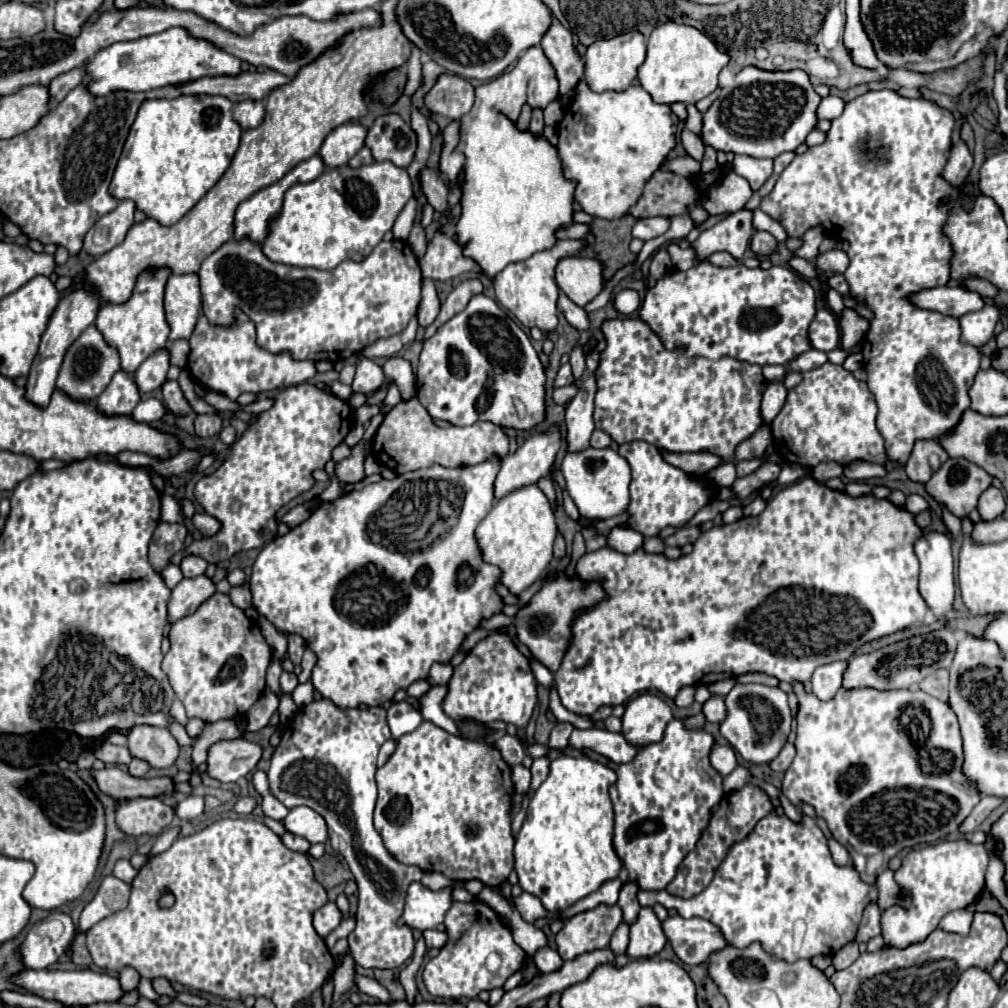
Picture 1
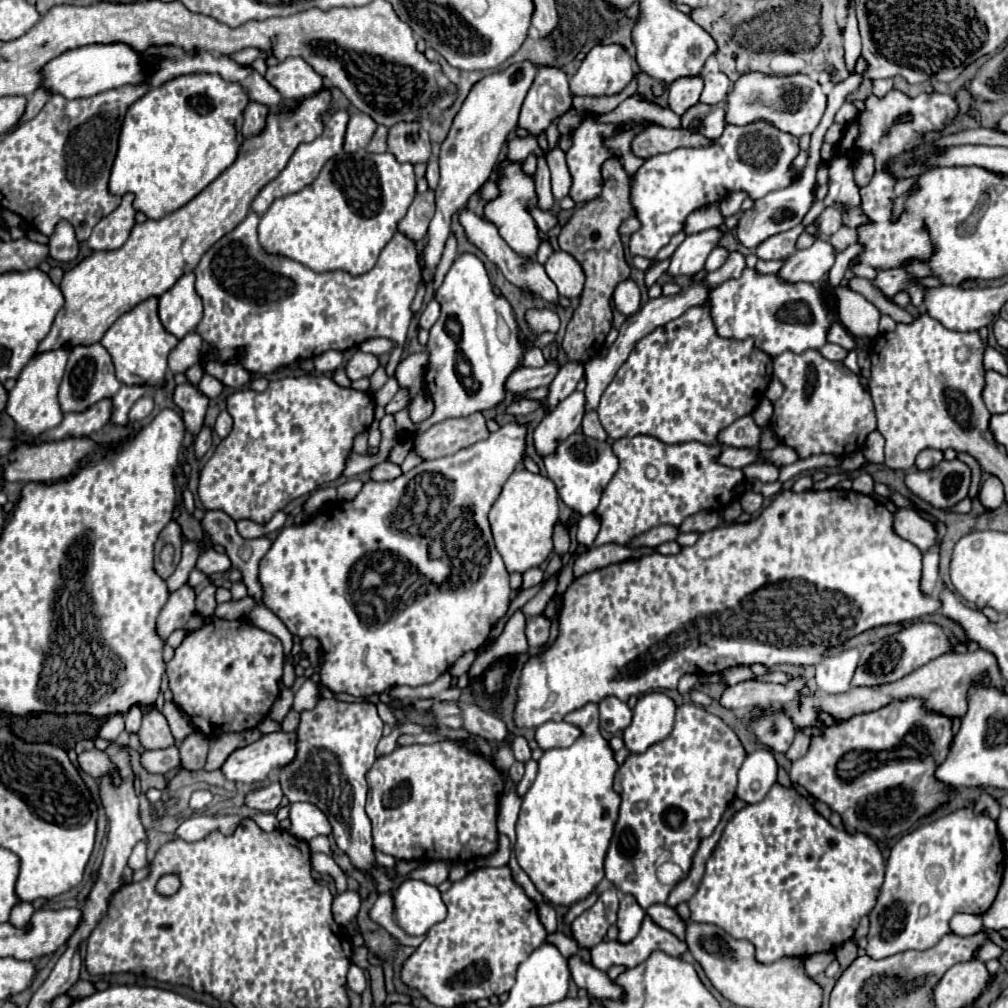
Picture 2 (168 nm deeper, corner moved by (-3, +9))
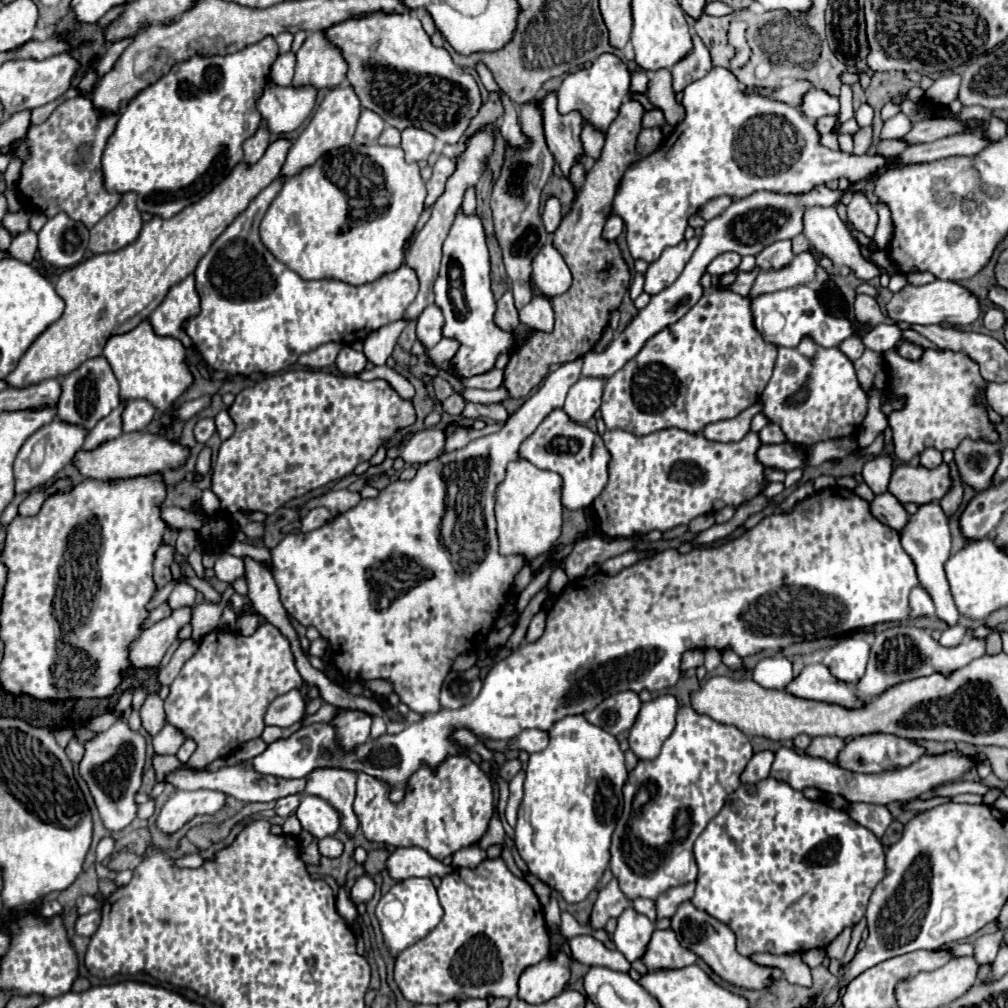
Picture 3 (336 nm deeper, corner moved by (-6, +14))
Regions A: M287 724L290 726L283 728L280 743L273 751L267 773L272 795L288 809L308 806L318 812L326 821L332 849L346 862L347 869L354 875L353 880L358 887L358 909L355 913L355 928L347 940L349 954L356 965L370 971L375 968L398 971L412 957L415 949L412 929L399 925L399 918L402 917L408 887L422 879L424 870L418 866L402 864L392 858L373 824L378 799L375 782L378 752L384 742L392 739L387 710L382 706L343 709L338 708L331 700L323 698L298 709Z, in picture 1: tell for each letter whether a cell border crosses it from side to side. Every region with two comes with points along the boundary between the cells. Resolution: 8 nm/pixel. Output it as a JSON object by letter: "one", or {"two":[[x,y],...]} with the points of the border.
{"A":"one"}

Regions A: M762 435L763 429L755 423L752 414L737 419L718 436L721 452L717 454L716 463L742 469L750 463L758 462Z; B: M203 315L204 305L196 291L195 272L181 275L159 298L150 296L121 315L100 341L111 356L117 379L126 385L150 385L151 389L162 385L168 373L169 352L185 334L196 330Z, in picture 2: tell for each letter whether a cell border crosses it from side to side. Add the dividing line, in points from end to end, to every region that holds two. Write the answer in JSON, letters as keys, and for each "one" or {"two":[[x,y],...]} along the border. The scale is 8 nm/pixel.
{"A":{"two":[[721,446],[739,447],[757,448]]},"B":{"two":[[158,298],[157,309],[160,322],[179,339]]}}

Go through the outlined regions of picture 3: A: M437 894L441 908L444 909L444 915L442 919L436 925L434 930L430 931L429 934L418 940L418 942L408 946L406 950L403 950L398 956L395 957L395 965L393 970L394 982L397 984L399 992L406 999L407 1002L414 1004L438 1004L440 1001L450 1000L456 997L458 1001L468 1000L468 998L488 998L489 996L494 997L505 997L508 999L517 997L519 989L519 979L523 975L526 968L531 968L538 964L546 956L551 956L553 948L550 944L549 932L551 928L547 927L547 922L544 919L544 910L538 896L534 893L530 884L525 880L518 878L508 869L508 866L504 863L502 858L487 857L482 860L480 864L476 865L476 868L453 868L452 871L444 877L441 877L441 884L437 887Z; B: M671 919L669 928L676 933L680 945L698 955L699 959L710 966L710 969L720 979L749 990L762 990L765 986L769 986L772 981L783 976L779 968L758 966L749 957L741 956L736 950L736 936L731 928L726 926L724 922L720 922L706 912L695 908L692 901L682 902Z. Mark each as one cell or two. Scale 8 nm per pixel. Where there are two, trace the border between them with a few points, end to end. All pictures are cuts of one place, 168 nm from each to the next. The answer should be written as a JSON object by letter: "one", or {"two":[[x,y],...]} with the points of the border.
{"A":"one","B":"one"}

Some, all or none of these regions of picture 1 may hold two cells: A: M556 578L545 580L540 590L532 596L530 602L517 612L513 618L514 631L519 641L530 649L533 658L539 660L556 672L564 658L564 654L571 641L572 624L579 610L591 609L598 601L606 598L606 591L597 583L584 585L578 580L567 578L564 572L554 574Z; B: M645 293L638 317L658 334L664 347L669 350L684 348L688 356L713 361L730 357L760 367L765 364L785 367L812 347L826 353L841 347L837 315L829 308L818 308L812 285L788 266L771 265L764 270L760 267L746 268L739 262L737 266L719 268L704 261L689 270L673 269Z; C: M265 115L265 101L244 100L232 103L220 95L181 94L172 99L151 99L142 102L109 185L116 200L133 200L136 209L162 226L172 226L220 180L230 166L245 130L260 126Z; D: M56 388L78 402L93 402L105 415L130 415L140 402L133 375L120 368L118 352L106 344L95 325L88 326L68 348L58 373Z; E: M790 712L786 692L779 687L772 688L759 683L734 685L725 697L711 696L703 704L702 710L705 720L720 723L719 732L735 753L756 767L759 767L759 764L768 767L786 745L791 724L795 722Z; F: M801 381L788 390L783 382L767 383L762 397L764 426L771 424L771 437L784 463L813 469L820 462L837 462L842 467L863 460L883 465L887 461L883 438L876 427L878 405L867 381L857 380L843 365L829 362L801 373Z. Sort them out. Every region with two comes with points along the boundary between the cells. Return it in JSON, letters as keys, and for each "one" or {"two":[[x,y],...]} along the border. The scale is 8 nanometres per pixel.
{"A":"one","B":{"two":[[818,308],[808,327],[808,339],[812,346]]},"C":{"two":[[235,103],[232,109],[232,117],[242,131]]},"D":{"two":[[120,368],[97,396],[95,402]]},"E":{"two":[[724,697],[726,715],[720,723]]},"F":{"two":[[788,390],[784,403],[771,420],[771,423]]}}

